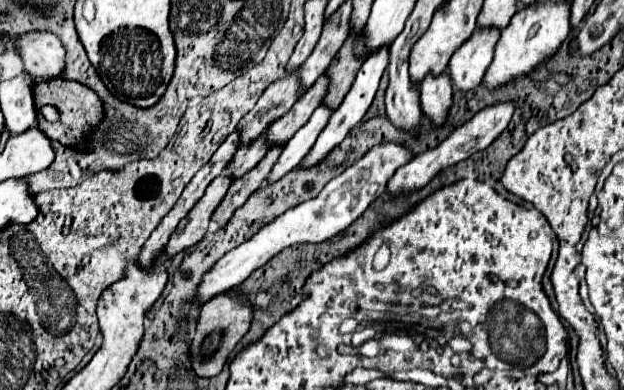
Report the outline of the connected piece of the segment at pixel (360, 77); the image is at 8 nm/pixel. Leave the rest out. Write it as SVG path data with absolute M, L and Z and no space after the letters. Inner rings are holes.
M380 51L380 55L372 55L372 59L368 59L368 63L364 63L364 65L360 67L360 71L356 73L356 79L354 79L350 91L346 93L346 97L344 97L344 101L340 103L340 107L332 113L328 125L326 125L326 127L322 129L322 133L318 135L318 139L316 139L312 151L302 159L300 167L310 169L310 167L316 167L318 163L322 163L322 161L328 157L328 153L330 153L332 149L336 149L336 147L344 141L344 137L362 121L362 117L366 115L366 111L370 109L370 105L372 105L372 101L374 101L374 95L376 95L376 91L378 91L378 83L380 83L380 77L382 77L386 65L388 65L388 51Z

